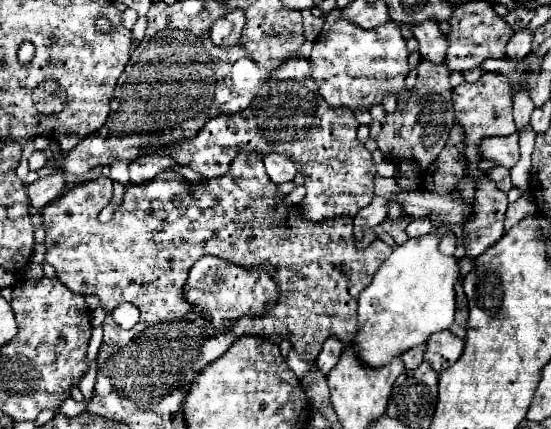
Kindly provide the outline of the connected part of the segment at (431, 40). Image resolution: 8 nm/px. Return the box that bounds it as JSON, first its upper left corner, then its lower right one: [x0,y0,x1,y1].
[414,20,448,62]

